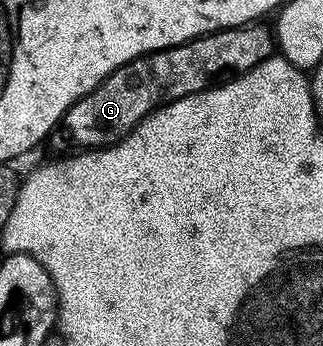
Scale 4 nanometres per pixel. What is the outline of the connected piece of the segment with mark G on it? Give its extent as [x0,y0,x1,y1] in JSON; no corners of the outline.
[61,22,277,150]

